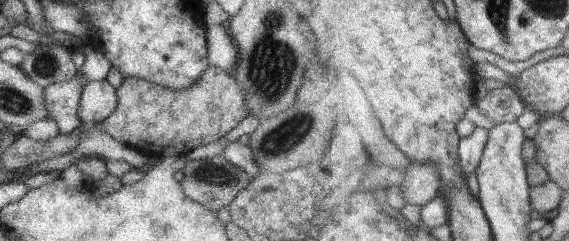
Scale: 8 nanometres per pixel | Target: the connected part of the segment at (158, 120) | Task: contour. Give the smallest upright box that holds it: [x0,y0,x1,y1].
[97,64,247,159]

